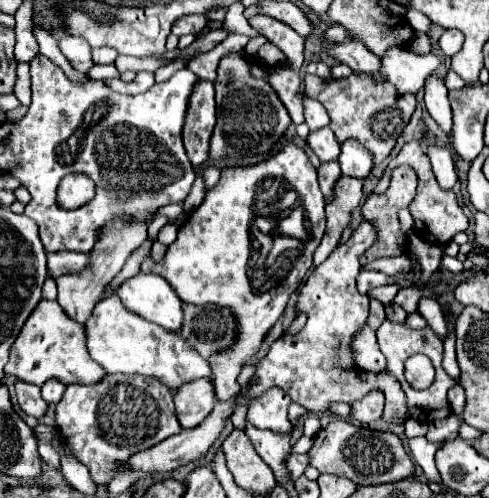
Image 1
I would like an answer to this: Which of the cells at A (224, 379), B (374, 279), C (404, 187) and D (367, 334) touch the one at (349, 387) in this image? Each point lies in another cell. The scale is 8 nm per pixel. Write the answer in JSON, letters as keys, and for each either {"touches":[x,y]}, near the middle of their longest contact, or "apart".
{"A":{"touches":[306,276]},"B":{"touches":[360,292]},"C":{"touches":[371,245]},"D":{"touches":[355,359]}}

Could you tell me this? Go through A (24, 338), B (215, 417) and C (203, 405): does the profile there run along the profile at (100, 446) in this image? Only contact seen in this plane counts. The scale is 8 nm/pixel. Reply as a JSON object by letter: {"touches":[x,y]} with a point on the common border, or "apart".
{"A":{"touches":[88,384]},"B":{"touches":[151,447]},"C":{"touches":[175,411]}}

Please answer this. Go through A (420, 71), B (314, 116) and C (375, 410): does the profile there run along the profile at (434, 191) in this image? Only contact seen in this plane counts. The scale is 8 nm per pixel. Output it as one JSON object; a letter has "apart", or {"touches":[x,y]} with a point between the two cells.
{"A":"apart","B":"apart","C":"apart"}

